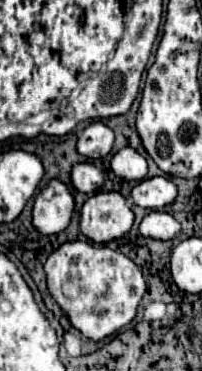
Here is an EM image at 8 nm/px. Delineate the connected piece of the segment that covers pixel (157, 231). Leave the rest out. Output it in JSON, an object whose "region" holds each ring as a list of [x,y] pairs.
{"region":[[[150,212],[140,222],[140,234],[144,238],[170,240],[180,232],[180,224],[168,212]]]}

